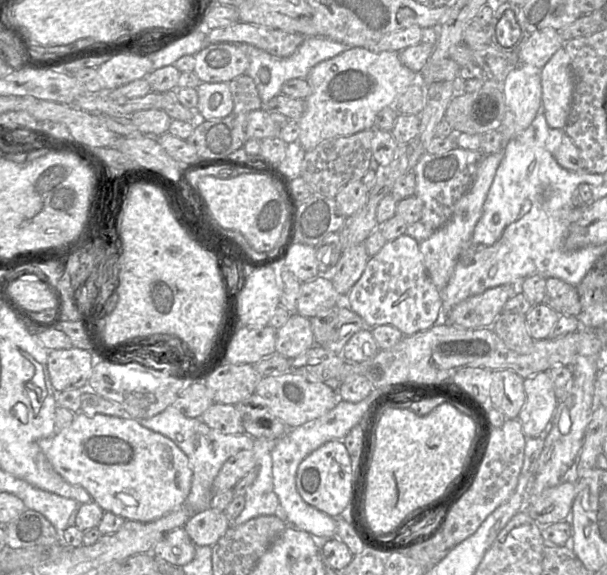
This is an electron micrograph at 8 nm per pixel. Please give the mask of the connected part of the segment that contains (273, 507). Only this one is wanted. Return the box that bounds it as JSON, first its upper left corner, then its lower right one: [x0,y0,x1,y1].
[230,453,286,526]

